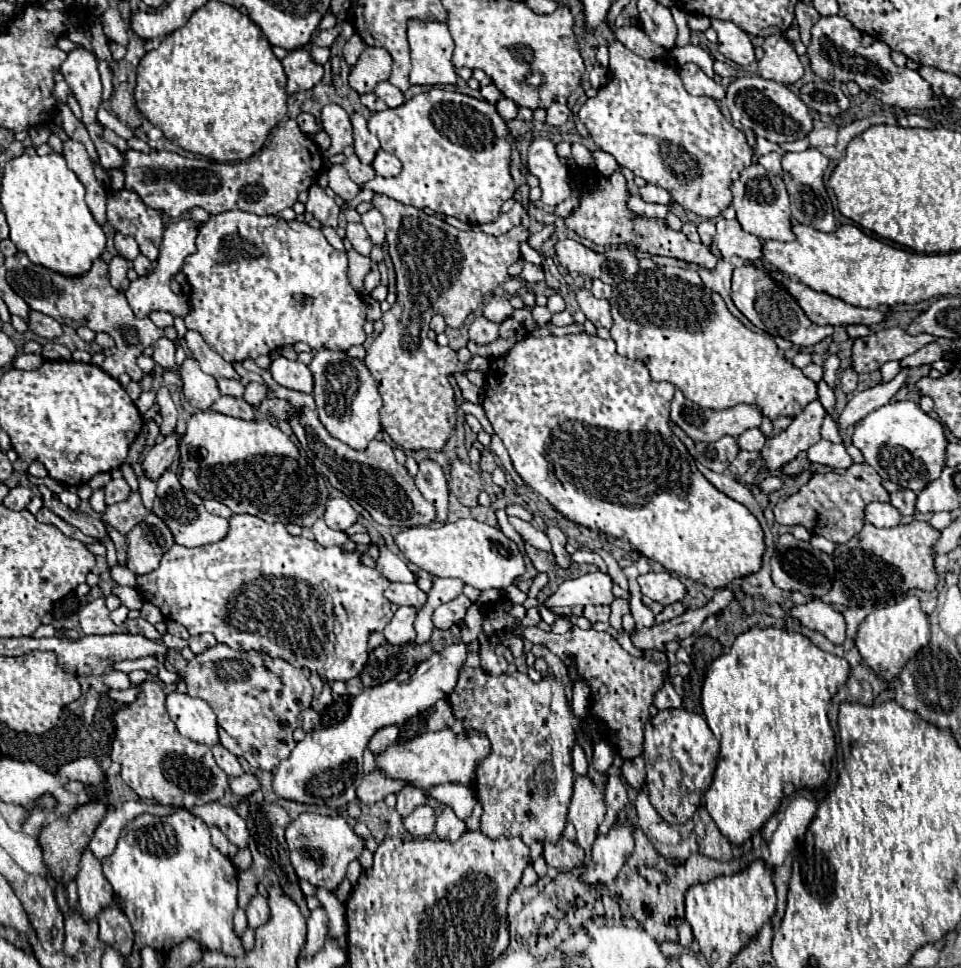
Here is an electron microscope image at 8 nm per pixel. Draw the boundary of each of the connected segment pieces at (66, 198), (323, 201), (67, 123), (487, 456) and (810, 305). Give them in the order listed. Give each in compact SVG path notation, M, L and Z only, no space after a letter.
M21 155L7 161L1 205L15 247L35 263L65 277L83 277L105 249L105 233L85 203L85 187L69 171L63 155Z
M311 185L305 207L323 227L329 225L334 229L338 228L339 206L335 205L333 197L329 197L319 185Z
M57 105L57 117L61 119L65 133L67 133L71 139L83 143L85 149L87 149L87 153L89 153L89 157L97 163L97 161L99 161L99 159L97 159L97 151L95 151L95 147L93 147L93 141L89 139L89 133L85 131L85 125L71 113L71 109L69 109L67 105Z
M483 449L481 451L481 461L479 461L479 467L481 471L487 471L487 473L493 473L497 469L497 463L495 463L495 457L489 449Z
M773 273L773 279L777 279L799 301L805 315L817 325L877 325L887 319L885 311L849 305L827 293L813 291L811 287L793 281L783 273Z

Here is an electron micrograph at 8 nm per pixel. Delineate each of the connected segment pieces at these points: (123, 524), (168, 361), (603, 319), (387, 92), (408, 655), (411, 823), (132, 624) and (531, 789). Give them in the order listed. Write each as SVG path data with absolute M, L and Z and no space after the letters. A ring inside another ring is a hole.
M131 493L127 501L121 501L121 503L115 503L115 505L109 505L105 509L105 513L101 515L101 519L111 525L113 529L117 529L119 533L127 535L137 523L141 523L145 519L149 511L143 507L141 503L141 495L139 493Z
M161 337L153 347L153 361L163 369L175 369L175 343L167 337Z
M581 289L577 293L577 301L581 311L585 313L585 317L595 325L595 327L605 327L611 329L613 319L611 319L611 311L609 311L609 301L605 299L595 299L591 291Z
M379 83L377 89L375 89L375 95L381 97L387 103L387 107L399 107L399 105L405 103L403 93L391 83Z
M451 627L449 631L433 629L433 635L427 643L407 643L401 647L393 647L389 643L373 649L369 653L369 661L361 671L361 683L365 687L377 687L393 679L399 671L409 671L419 661L429 659L433 653L443 651L447 645L459 641L459 627Z
M431 805L417 807L407 819L403 819L405 829L415 837L429 837L435 827L435 811Z
M131 619L131 621L125 621L127 623L127 629L129 629L129 633L133 633L133 635L143 635L143 637L147 637L147 639L151 639L151 641L159 641L161 639L161 635L157 633L157 629L149 623L149 621L145 621L145 619Z
M463 667L449 705L455 717L463 719L465 729L477 729L491 741L491 755L477 769L473 783L483 805L481 831L491 839L521 837L527 845L533 841L557 843L573 795L571 747L579 725L567 705L563 683L557 677L533 683L519 671L493 677L481 667Z

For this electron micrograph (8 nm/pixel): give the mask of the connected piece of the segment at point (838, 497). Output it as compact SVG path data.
M867 463L851 465L845 473L815 473L795 495L777 503L773 513L781 525L803 525L811 535L821 535L833 543L847 543L865 525L865 507L871 501L889 501L879 473Z

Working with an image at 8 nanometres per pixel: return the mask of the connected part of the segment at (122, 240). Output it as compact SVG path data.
M115 233L115 249L121 257L125 257L127 261L133 261L139 255L139 247L137 241L133 237L125 237L121 233Z

